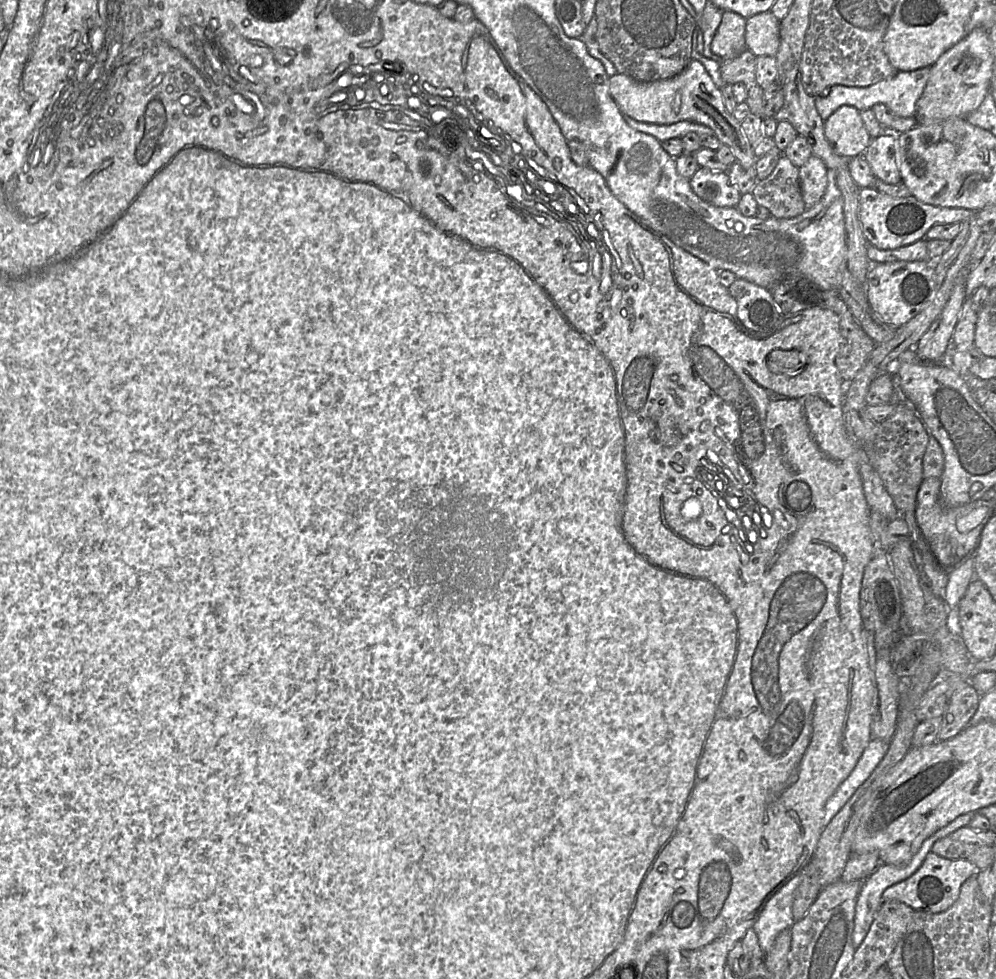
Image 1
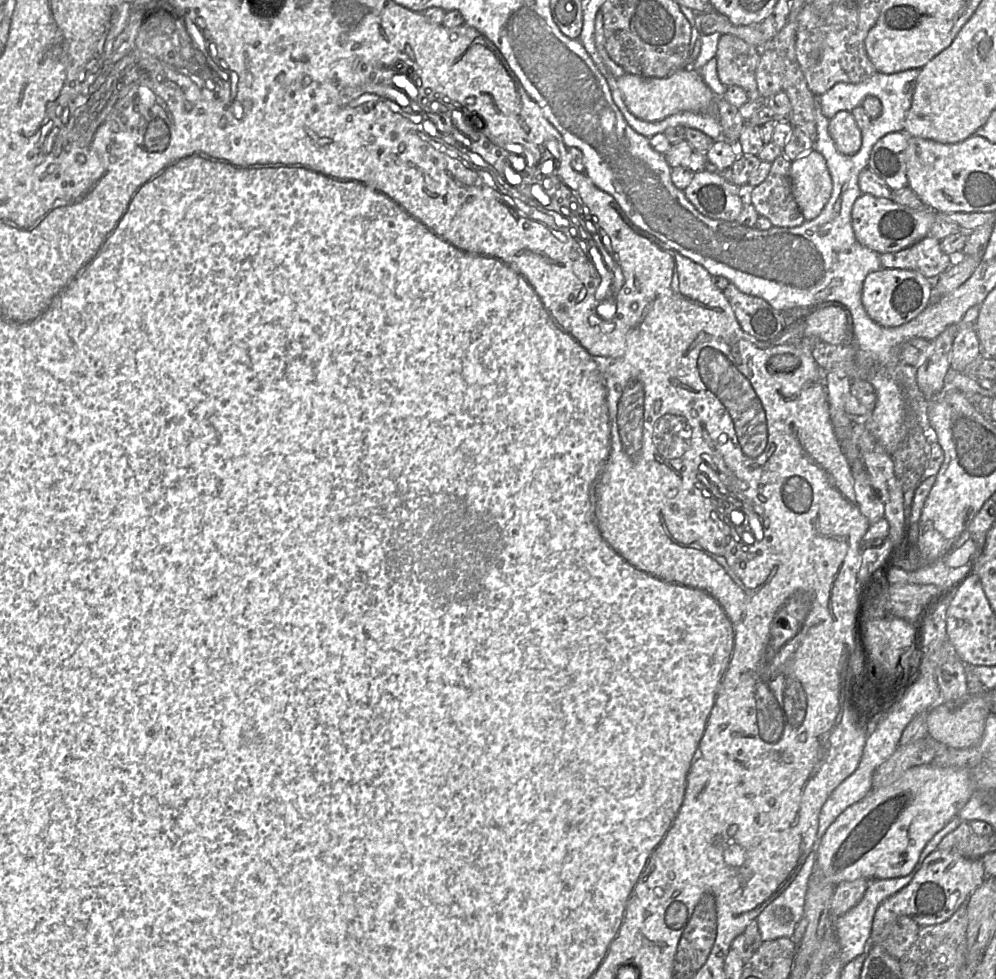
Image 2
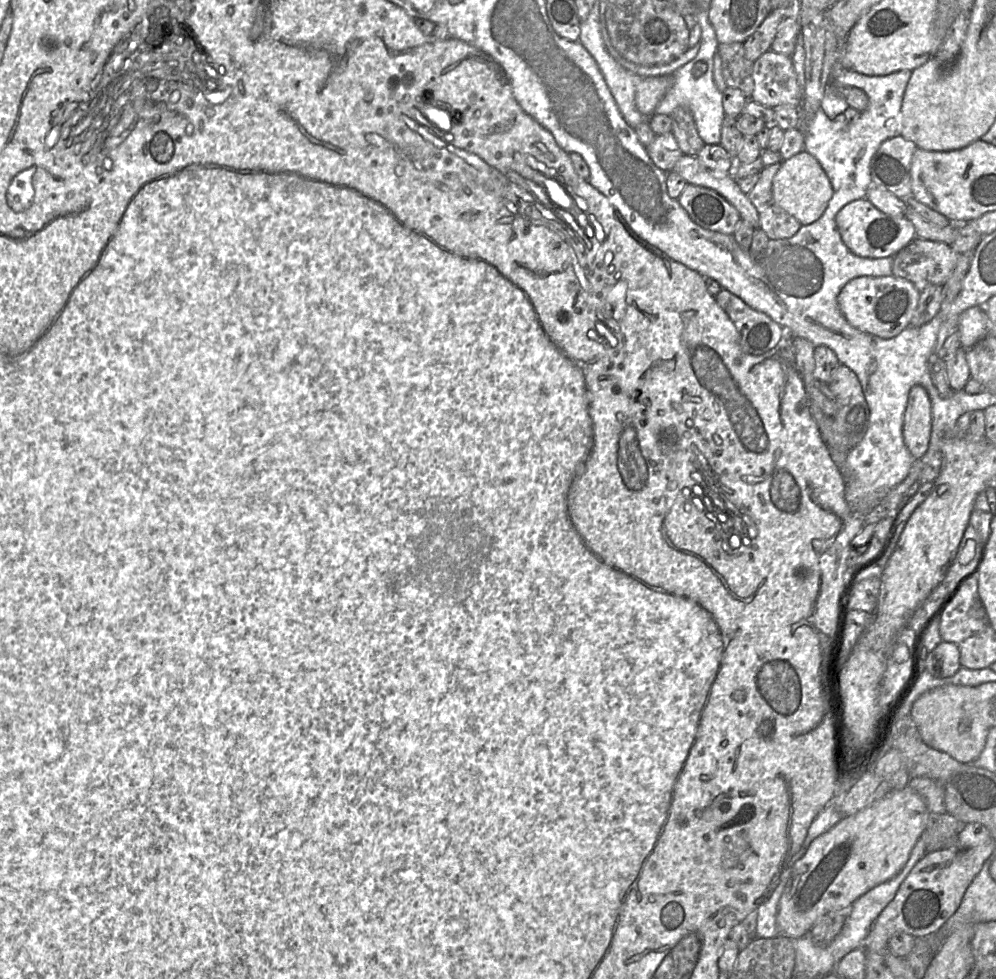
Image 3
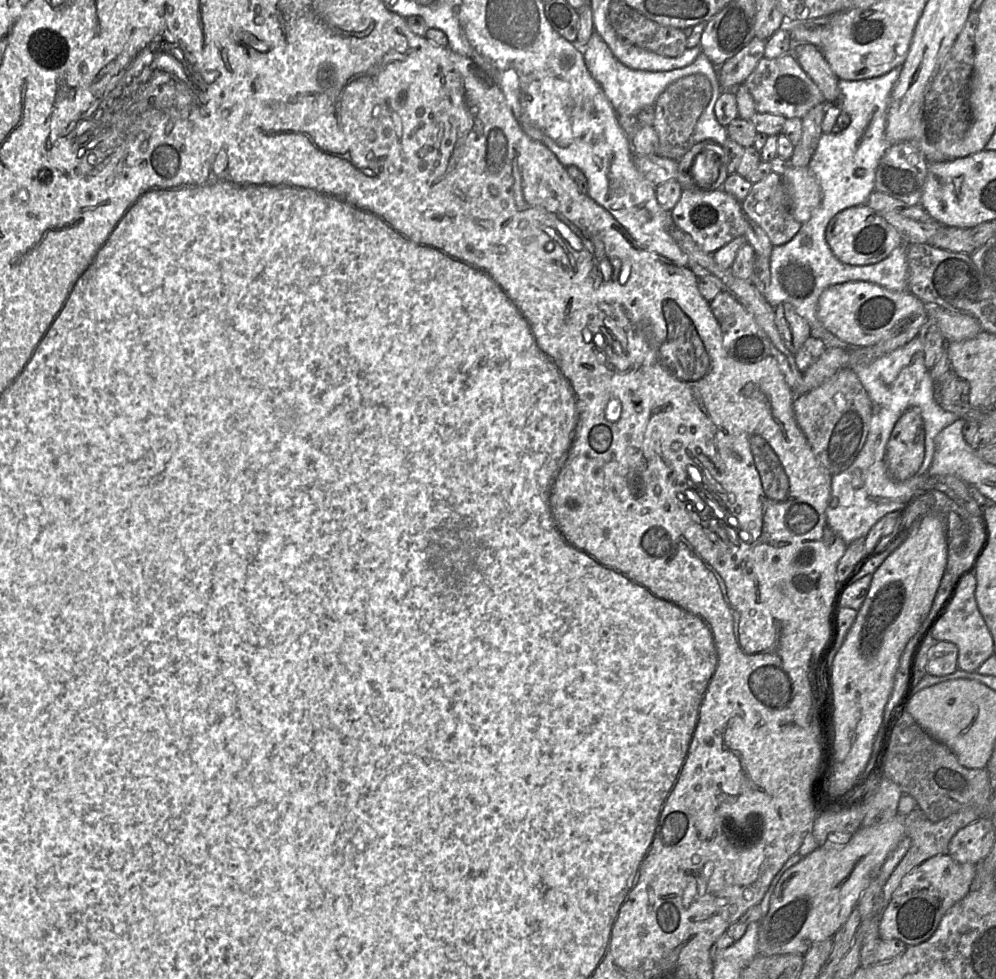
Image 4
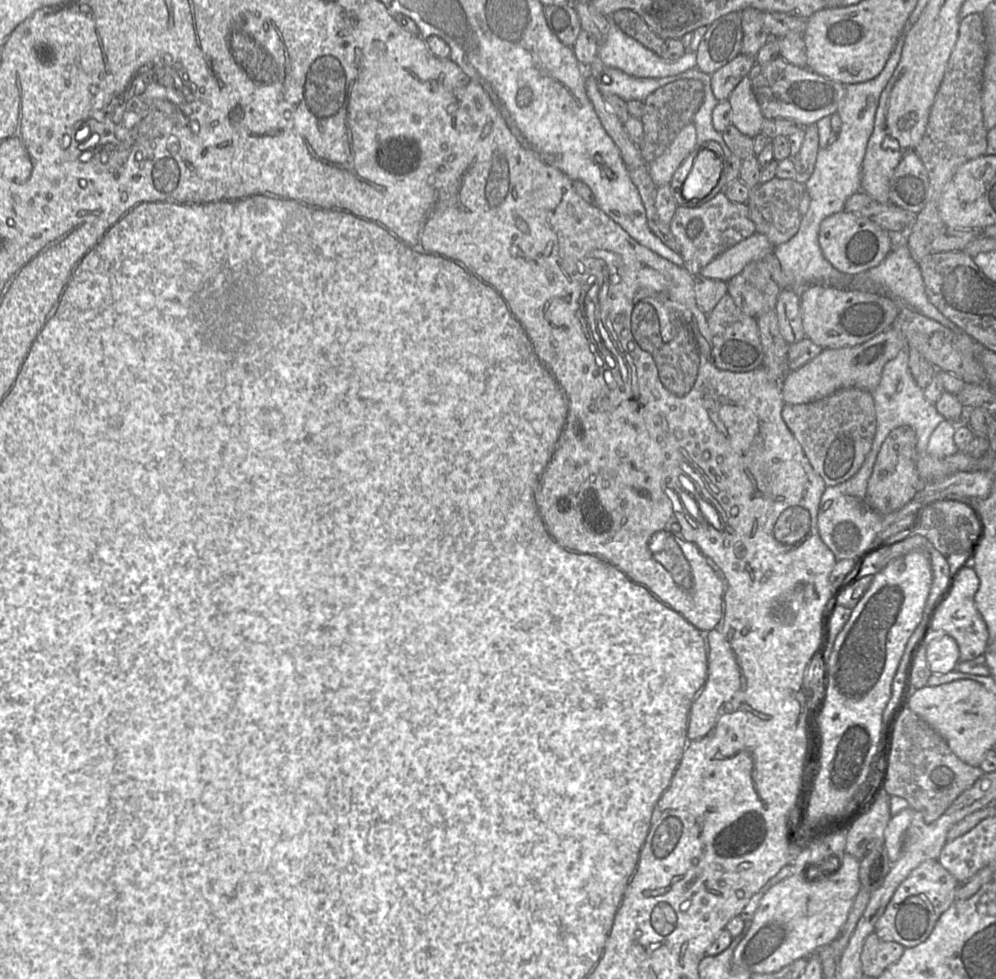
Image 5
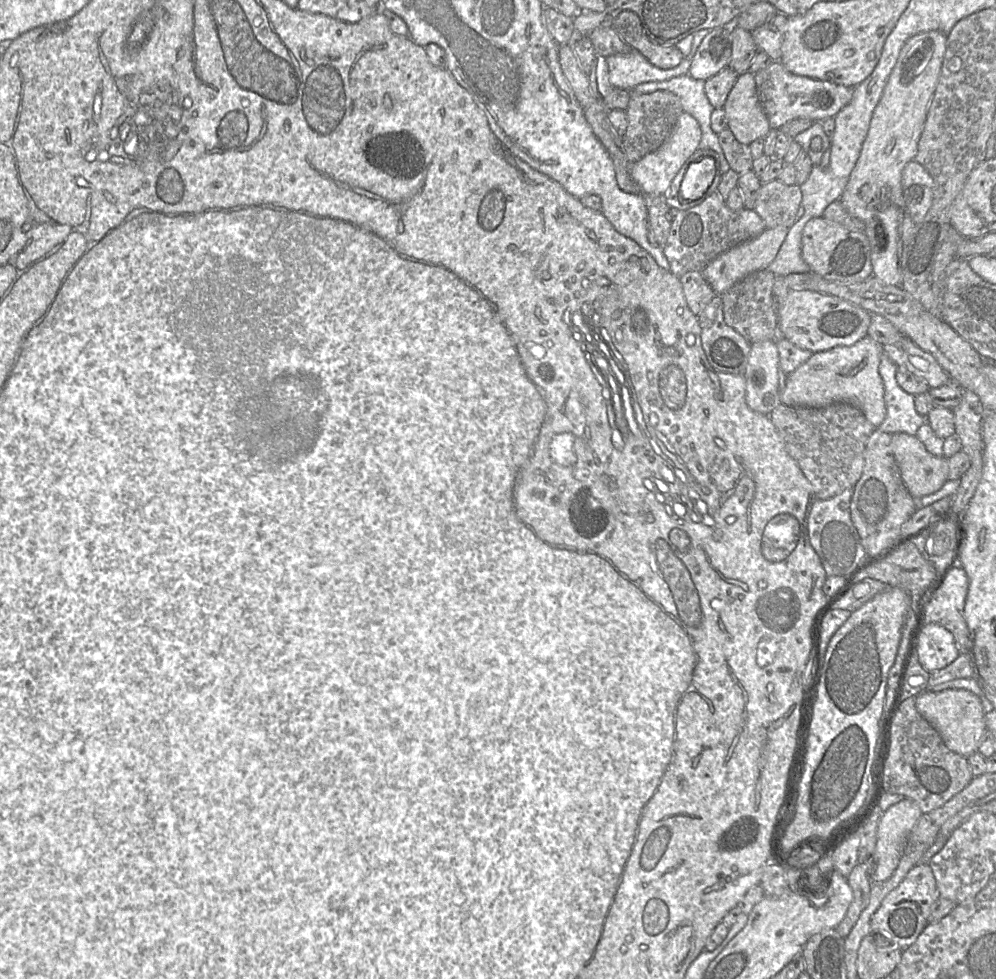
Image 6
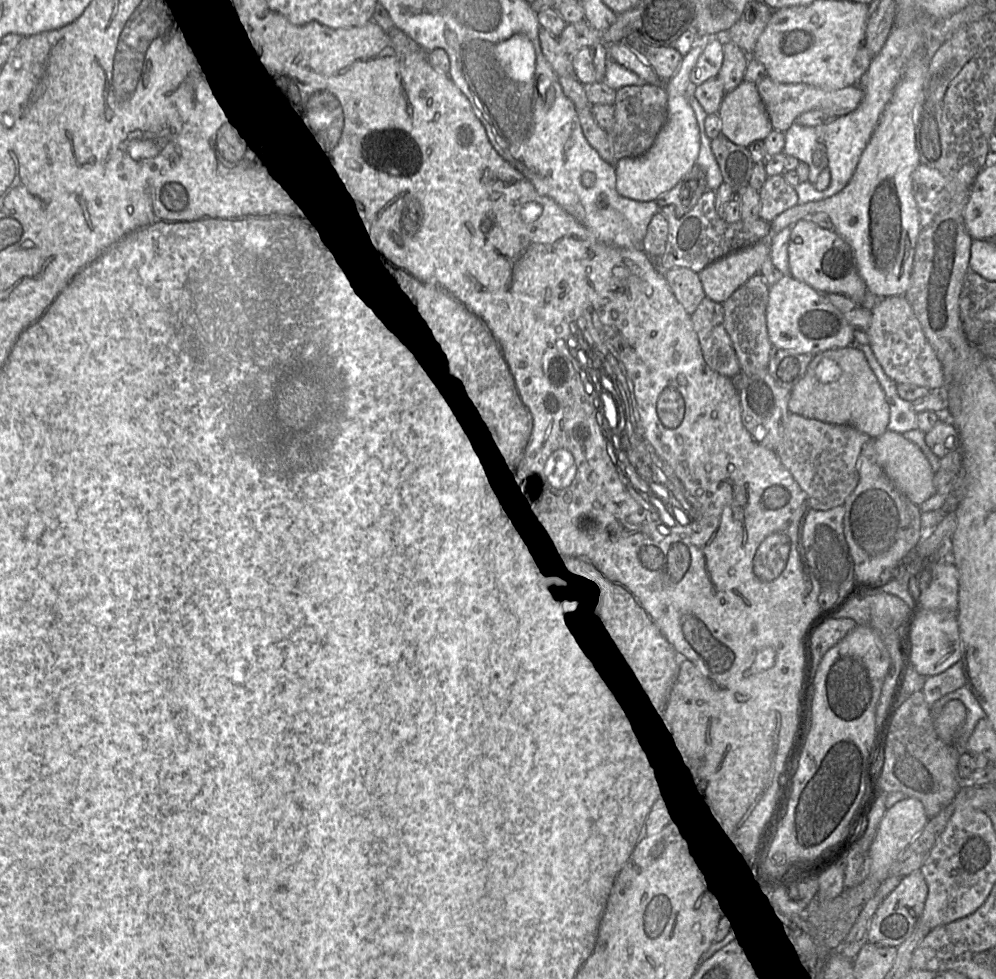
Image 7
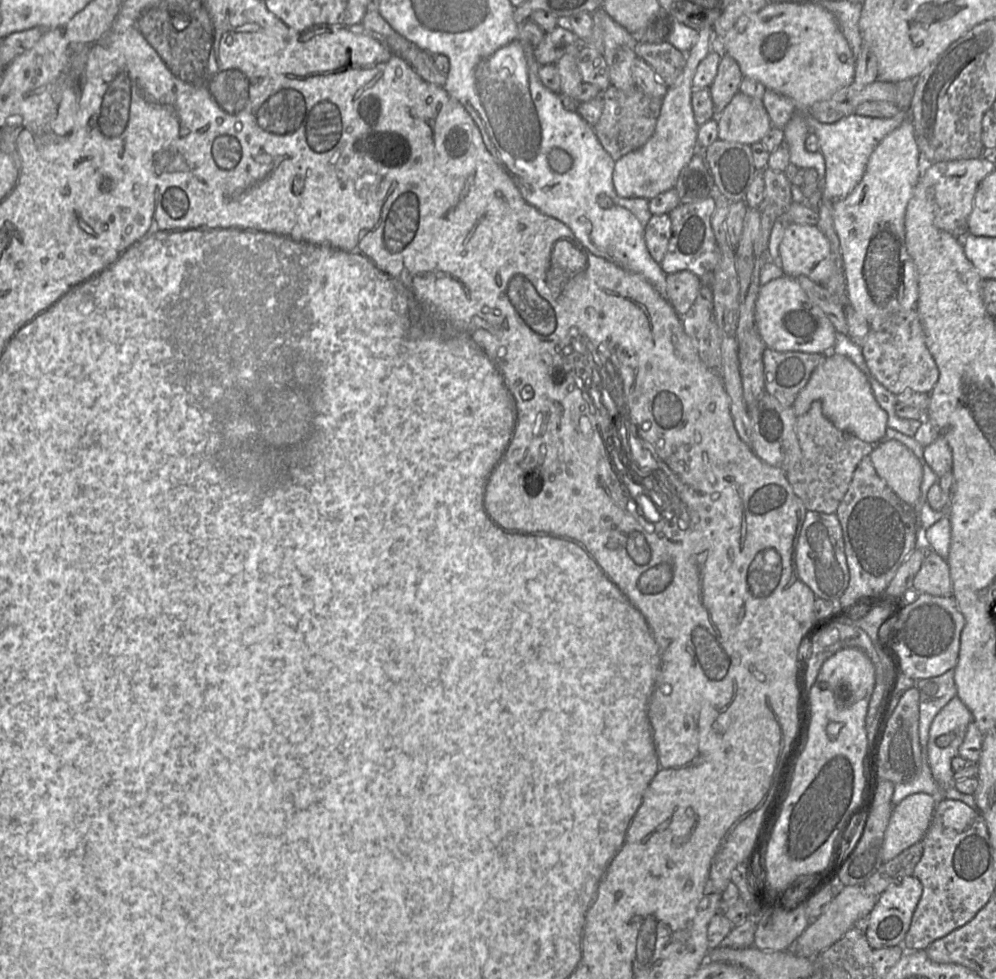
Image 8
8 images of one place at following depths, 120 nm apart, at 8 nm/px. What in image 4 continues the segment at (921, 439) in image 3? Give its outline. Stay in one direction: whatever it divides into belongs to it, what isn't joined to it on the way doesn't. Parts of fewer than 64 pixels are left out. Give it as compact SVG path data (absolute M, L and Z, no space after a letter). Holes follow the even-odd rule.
M909 408L897 420L886 446L885 464L890 477L904 481L913 477L924 459L925 431L918 408Z

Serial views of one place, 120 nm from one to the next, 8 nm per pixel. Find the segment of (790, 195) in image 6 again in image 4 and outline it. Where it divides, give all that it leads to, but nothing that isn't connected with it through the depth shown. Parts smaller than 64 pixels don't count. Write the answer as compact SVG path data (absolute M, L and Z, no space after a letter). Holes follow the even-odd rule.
M775 172L753 184L741 205L745 216L763 229L773 246L789 242L801 228L791 214L782 175Z

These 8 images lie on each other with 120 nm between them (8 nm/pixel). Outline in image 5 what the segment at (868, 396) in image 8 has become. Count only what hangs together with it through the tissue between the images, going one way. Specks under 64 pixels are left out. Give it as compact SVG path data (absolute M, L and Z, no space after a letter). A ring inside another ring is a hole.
M892 325L868 341L856 346L827 348L802 367L789 371L781 383L784 403L804 404L824 398L843 388L861 388L872 392L878 386L884 364L906 348L903 335Z

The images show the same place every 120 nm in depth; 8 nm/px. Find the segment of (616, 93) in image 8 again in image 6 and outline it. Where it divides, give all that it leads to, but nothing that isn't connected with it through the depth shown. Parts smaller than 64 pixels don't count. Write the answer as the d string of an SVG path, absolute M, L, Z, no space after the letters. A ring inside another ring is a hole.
M657 90L647 94L631 94L625 110L628 125L621 137L622 150L628 162L637 162L657 150L668 139L683 112L679 97L669 91Z

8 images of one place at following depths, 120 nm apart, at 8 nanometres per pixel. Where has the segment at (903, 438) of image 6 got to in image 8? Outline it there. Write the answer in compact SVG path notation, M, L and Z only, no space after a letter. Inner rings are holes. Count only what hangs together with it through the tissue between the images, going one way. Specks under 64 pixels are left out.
M901 442L875 443L869 454L878 476L904 502L914 505L920 496L923 469L920 460Z

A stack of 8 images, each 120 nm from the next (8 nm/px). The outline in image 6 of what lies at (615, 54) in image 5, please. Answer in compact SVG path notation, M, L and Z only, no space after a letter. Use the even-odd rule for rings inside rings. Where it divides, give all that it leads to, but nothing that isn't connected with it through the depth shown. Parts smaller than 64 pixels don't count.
M630 49L626 53L608 56L606 62L611 85L630 90L641 83L665 81L687 75L692 59L684 57L675 68L660 69L651 64L638 50Z

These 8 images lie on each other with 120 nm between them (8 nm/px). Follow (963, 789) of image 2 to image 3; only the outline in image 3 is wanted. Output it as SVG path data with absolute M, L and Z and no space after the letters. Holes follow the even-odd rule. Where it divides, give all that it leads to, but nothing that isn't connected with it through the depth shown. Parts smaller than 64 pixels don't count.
M906 786L898 791L890 791L854 815L843 817L829 831L813 840L806 853L791 868L789 881L780 898L776 918L780 935L790 939L809 935L820 917L833 911L848 911L862 895L897 875L923 834L929 814L921 796Z

